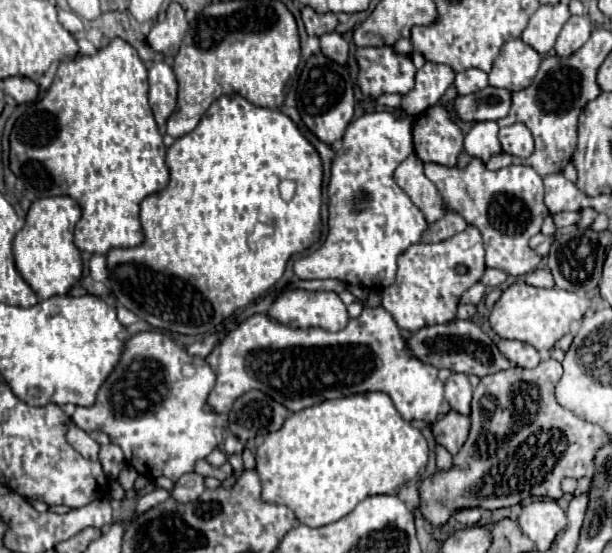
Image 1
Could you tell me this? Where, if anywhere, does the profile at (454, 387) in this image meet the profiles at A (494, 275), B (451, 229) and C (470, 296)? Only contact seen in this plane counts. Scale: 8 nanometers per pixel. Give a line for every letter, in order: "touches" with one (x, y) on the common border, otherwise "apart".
A: apart
B: apart
C: apart

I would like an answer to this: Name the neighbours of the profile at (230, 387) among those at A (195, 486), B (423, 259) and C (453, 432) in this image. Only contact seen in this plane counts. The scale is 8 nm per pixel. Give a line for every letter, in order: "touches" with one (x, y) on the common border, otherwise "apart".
A: apart
B: touches (392, 317)
C: touches (443, 415)

